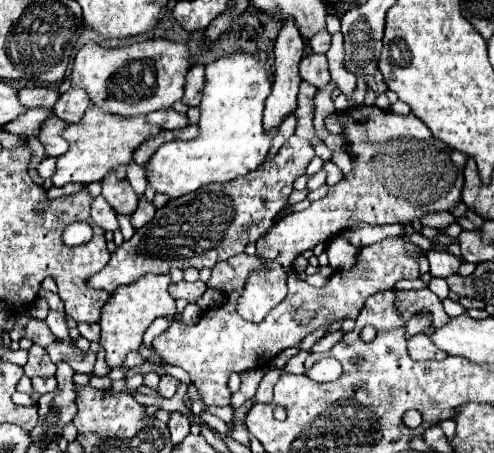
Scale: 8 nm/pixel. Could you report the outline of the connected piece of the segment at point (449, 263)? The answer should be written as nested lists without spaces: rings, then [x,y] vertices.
[[[430,250],[426,252],[426,258],[430,262],[430,274],[432,276],[440,276],[440,278],[446,278],[450,274],[456,274],[462,260],[446,250]]]

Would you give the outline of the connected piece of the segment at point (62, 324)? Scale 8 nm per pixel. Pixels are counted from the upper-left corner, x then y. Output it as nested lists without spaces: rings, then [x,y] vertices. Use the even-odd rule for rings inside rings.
[[[50,310],[47,318],[45,319],[46,324],[50,326],[50,330],[64,342],[74,342],[68,334],[68,326],[66,326],[65,313]]]

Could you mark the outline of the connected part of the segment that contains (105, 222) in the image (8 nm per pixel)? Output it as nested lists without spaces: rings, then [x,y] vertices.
[[[96,196],[90,204],[90,216],[92,220],[102,228],[102,230],[118,230],[118,220],[116,220],[116,212],[112,212],[112,208],[108,208],[108,202],[102,196]]]

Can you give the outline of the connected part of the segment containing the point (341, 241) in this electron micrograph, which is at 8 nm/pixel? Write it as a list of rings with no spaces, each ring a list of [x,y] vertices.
[[[334,238],[328,248],[328,258],[330,258],[330,268],[332,270],[348,270],[352,264],[356,264],[358,248],[352,246],[346,238]]]

